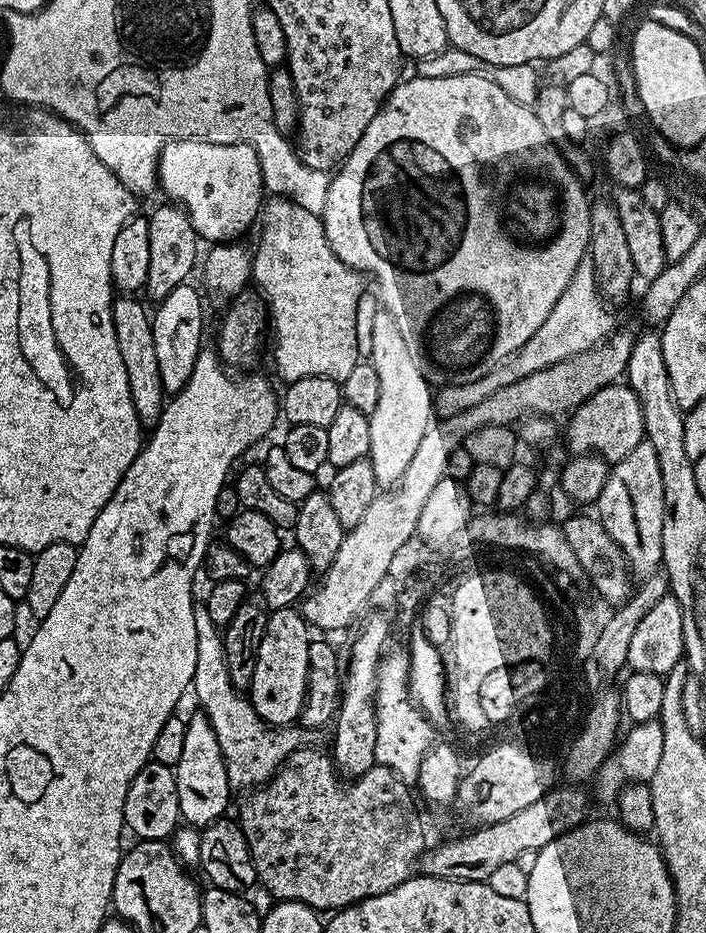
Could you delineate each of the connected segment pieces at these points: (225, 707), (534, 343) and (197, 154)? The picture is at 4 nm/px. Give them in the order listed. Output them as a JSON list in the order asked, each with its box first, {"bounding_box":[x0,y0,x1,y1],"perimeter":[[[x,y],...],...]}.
[{"bounding_box":[191,599,302,790],"perimeter":[[[193,599],[192,609],[194,630],[198,634],[198,662],[194,666],[191,691],[196,692],[196,700],[200,703],[199,711],[208,717],[210,726],[214,726],[218,746],[222,746],[229,789],[251,790],[268,783],[280,769],[284,759],[295,748],[301,747],[302,732],[296,726],[273,726],[264,723],[264,719],[254,711],[251,703],[245,697],[244,700],[240,697],[243,696],[241,689],[230,682],[230,674],[226,670],[224,637],[214,618],[210,618],[207,599]]]},{"bounding_box":[434,259,613,420],"perimeter":[[[591,259],[578,262],[578,270],[574,270],[574,278],[566,290],[562,290],[562,298],[554,302],[554,310],[546,314],[546,322],[534,330],[534,334],[511,356],[507,357],[496,368],[491,368],[482,378],[474,378],[469,384],[441,384],[434,392],[434,412],[441,420],[454,418],[462,414],[462,410],[470,410],[477,402],[482,402],[494,394],[502,384],[521,380],[523,376],[538,374],[538,370],[549,368],[563,360],[569,360],[583,352],[590,351],[600,345],[613,333],[612,316],[609,305],[602,299],[596,289],[594,266]]]},{"bounding_box":[156,138,266,245],"perimeter":[[[176,138],[165,143],[163,150],[160,151],[156,174],[159,191],[161,193],[164,191],[169,201],[184,208],[186,214],[190,214],[190,222],[197,236],[201,241],[211,242],[213,245],[239,241],[240,235],[251,224],[253,227],[257,223],[266,199],[262,166],[258,162],[258,154],[248,144],[215,144],[205,140]]]}]

